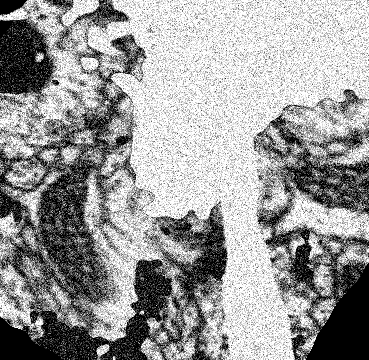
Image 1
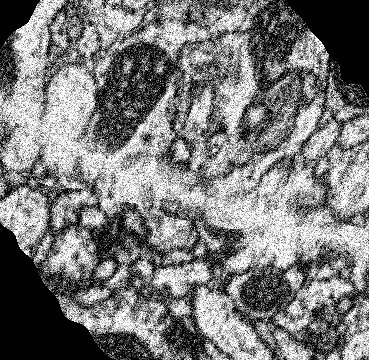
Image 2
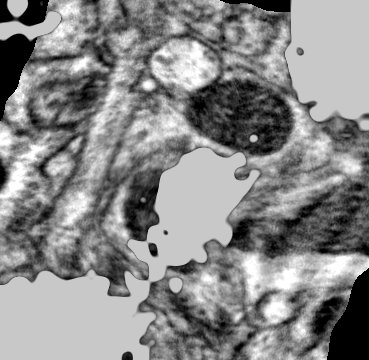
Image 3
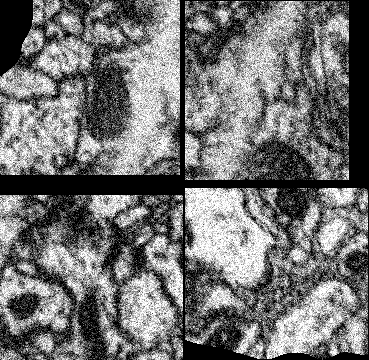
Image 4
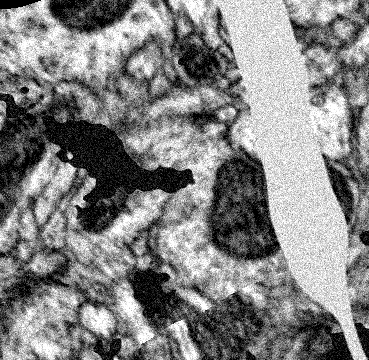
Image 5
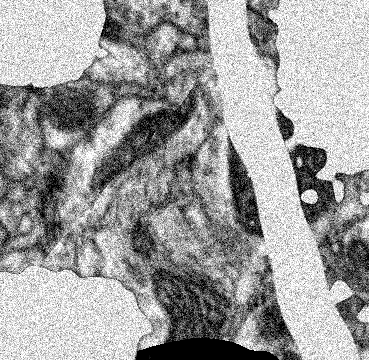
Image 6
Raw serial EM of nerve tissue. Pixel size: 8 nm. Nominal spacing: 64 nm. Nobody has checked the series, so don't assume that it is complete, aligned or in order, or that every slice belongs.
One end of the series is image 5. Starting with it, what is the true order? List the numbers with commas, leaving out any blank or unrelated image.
5, 1, 3, 6, 2, 4

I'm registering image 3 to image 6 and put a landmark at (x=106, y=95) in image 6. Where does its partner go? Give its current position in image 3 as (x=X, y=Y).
(x=98, y=238)

